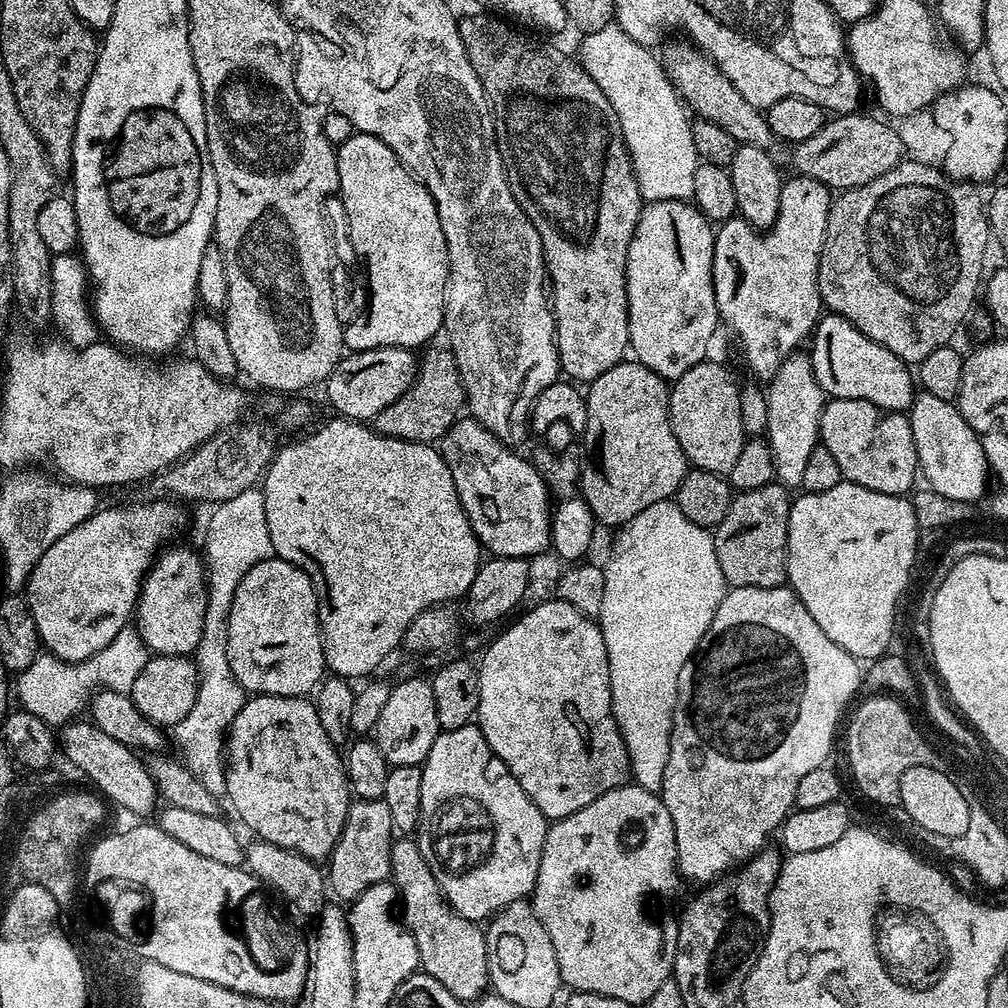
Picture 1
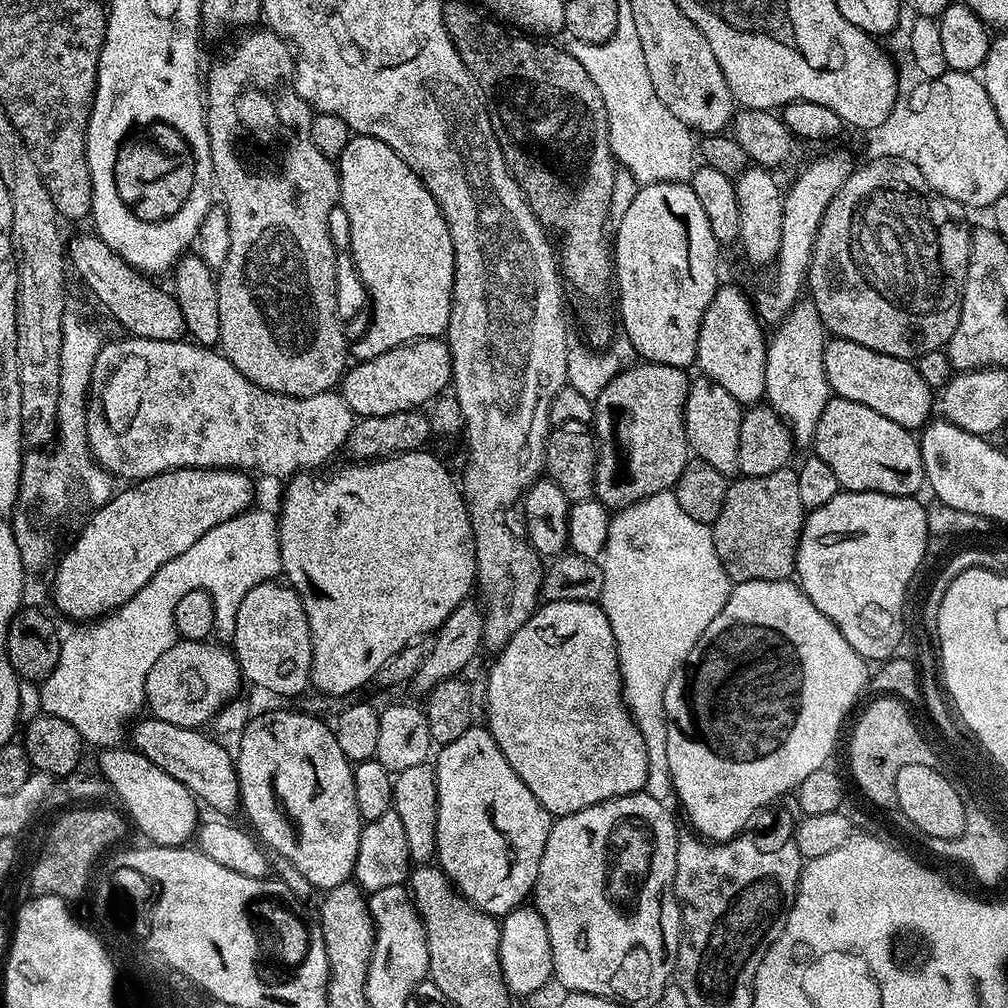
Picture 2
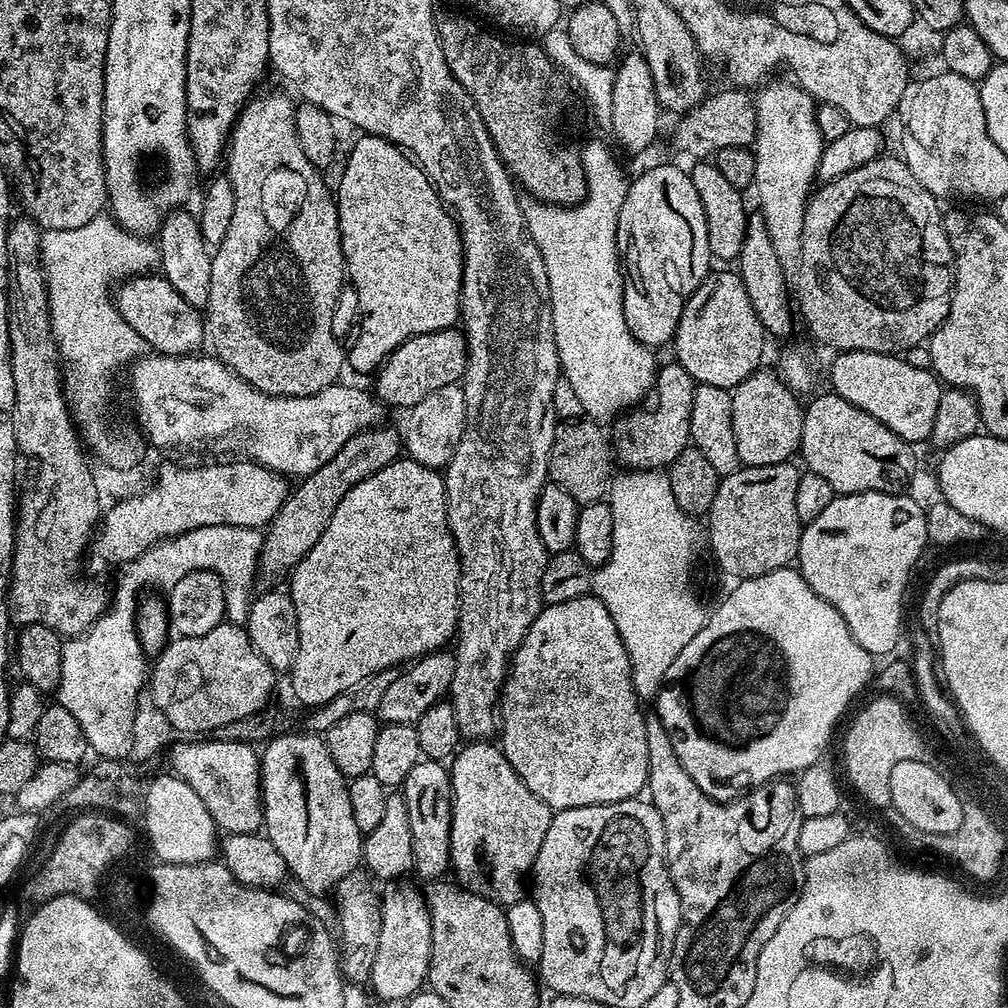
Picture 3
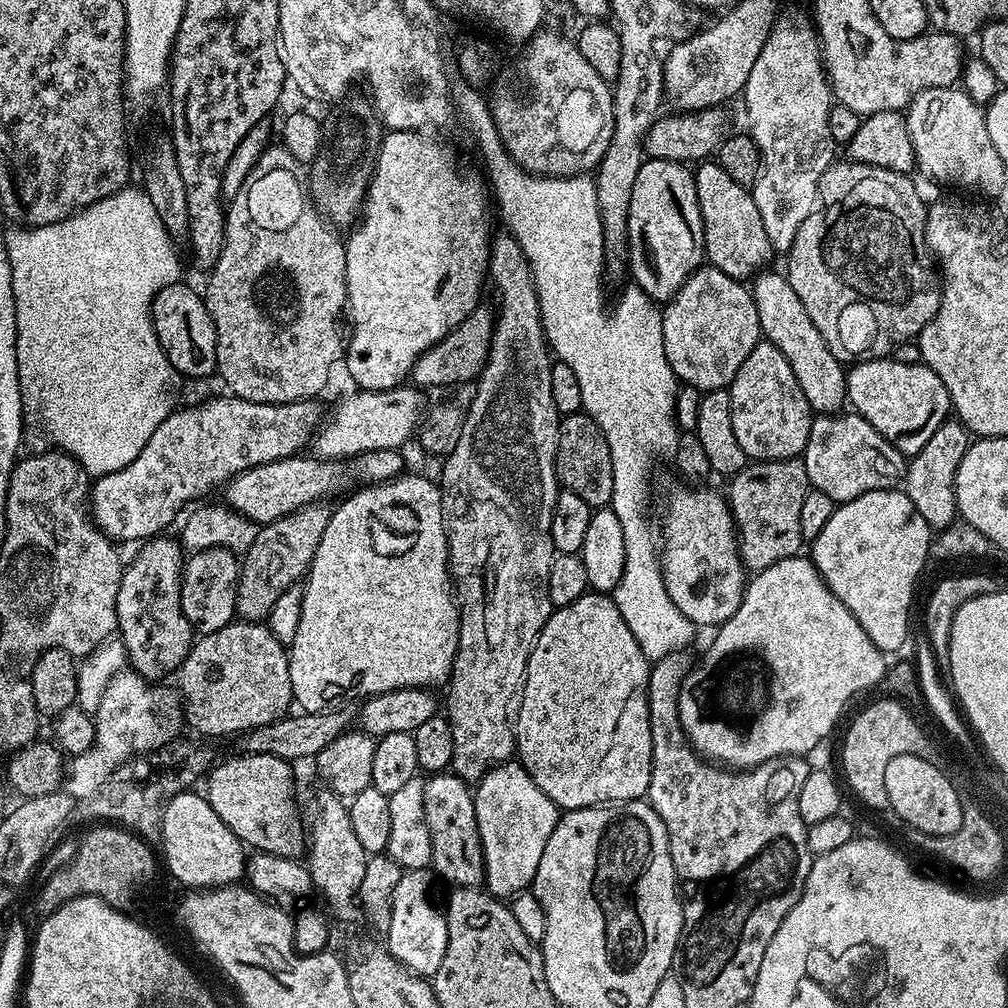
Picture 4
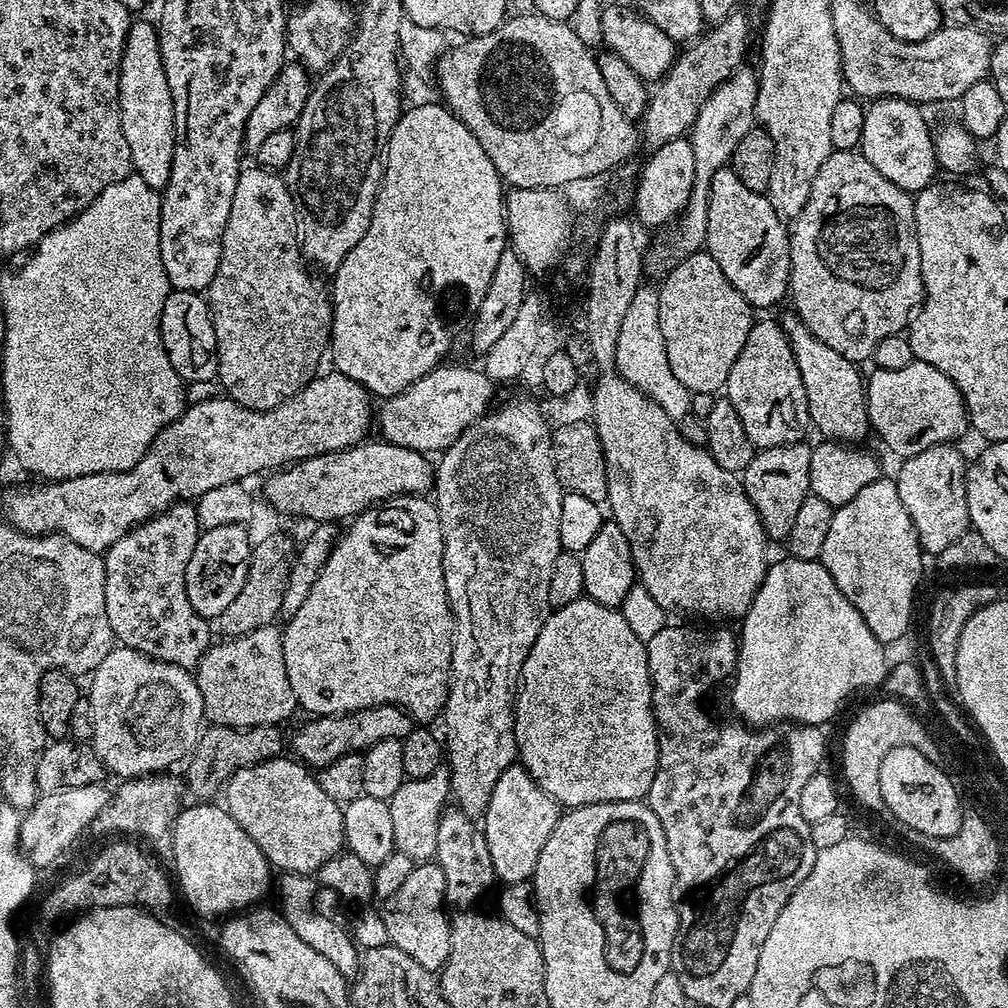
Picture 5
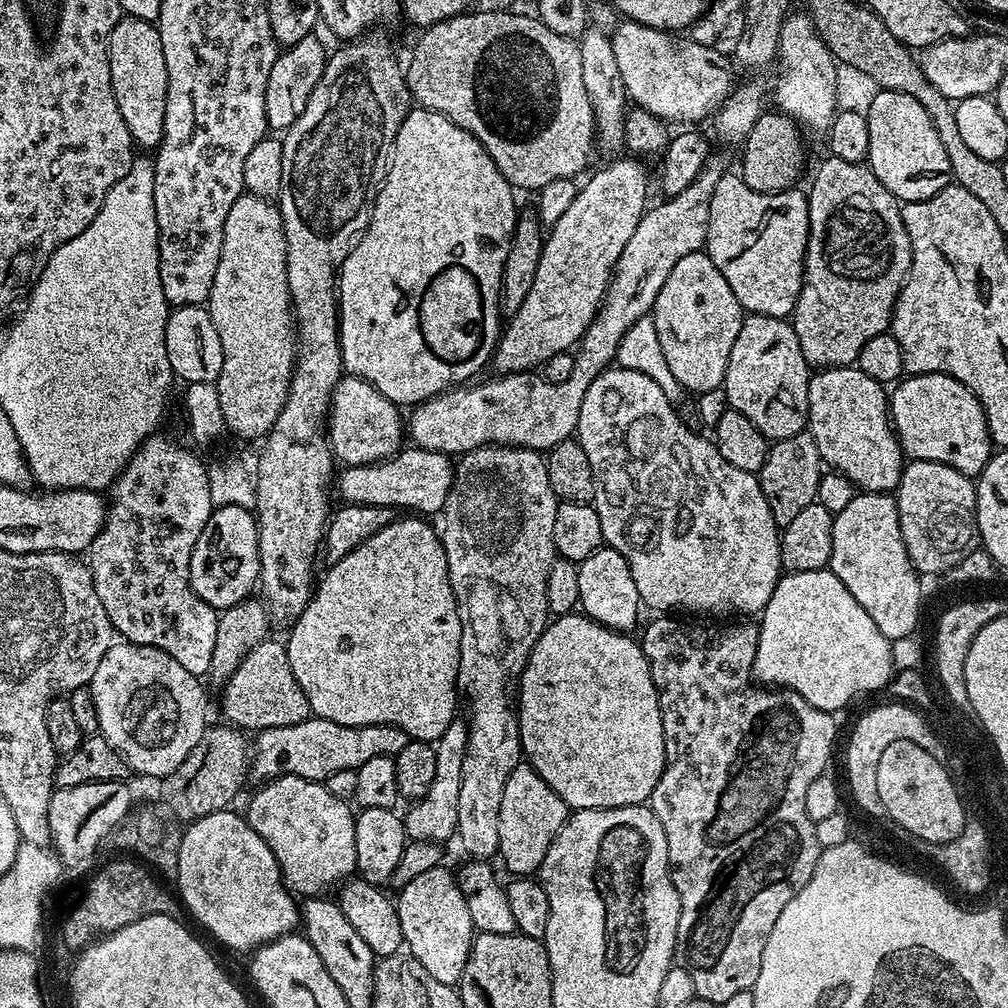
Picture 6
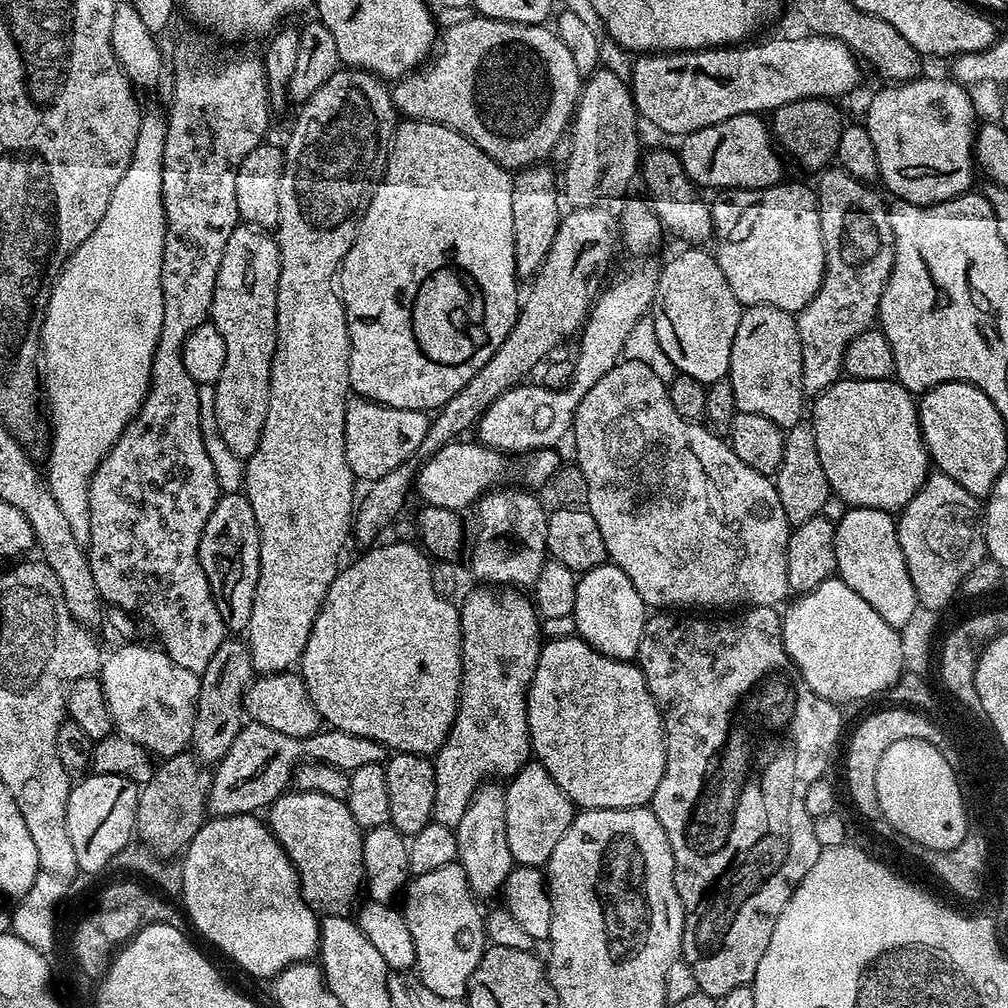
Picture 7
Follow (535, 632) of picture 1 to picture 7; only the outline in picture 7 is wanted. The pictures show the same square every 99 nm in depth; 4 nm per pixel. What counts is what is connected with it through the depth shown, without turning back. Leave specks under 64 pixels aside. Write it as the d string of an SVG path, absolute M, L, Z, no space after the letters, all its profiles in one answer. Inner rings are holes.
M575 634L560 636L543 645L540 649L538 666L534 670L532 685L528 691L528 729L532 739L532 756L548 771L550 778L562 786L562 790L570 797L577 809L586 808L642 808L651 801L654 790L658 790L658 782L662 782L662 774L666 770L666 746L664 745L664 719L660 716L660 708L648 689L648 683L639 663L626 660L615 660L602 654Z

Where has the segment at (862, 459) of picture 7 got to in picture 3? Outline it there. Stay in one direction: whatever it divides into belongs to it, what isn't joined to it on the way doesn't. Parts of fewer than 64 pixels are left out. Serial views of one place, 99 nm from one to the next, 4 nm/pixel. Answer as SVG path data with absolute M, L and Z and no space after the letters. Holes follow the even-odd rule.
M760 214L749 215L744 245L738 257L738 271L746 286L746 294L750 294L754 314L758 314L758 322L762 322L765 333L769 337L790 335L792 332L792 312L794 316L793 301L792 304L788 301L790 285L783 276L777 251L771 245L766 222Z

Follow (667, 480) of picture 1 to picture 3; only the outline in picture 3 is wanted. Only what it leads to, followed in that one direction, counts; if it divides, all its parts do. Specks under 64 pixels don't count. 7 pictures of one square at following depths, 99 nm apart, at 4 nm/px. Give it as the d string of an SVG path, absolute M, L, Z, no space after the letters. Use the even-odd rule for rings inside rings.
M669 362L661 363L656 373L656 383L654 385L654 397L656 401L652 404L652 413L649 414L644 406L637 406L627 414L615 417L614 423L610 428L610 439L614 449L614 456L617 461L624 463L623 467L628 470L644 470L648 464L648 444L660 456L673 458L684 448L689 447L692 435L690 434L690 412L694 410L694 390L697 382L680 364Z

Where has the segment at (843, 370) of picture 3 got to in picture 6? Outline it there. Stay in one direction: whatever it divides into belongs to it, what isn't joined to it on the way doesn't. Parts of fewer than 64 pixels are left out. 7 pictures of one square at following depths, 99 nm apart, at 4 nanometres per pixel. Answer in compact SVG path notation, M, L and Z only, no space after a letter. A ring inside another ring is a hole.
M941 372L905 375L891 389L890 415L896 437L900 440L900 449L908 460L925 460L926 462L942 462L946 466L954 466L962 474L973 478L979 477L980 471L988 465L988 459L994 454L992 436L988 433L988 419L978 402L978 398L962 382L953 376Z

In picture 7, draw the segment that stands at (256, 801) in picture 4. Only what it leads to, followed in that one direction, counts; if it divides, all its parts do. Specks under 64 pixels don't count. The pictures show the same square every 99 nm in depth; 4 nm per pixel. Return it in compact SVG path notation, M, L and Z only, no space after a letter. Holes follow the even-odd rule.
M286 790L268 805L266 823L296 868L300 892L313 912L321 917L348 916L364 884L364 832L354 822L347 803L326 798L326 794Z

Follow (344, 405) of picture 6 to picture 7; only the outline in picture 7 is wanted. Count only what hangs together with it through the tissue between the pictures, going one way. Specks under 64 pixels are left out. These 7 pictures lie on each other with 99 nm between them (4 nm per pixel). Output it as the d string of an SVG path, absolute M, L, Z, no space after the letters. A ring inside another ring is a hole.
M353 399L346 410L346 426L344 427L344 449L346 462L350 466L353 477L357 481L376 481L384 474L390 473L396 466L401 466L418 450L422 438L426 436L430 421L429 413L418 410L398 410L394 406L375 404L372 400Z

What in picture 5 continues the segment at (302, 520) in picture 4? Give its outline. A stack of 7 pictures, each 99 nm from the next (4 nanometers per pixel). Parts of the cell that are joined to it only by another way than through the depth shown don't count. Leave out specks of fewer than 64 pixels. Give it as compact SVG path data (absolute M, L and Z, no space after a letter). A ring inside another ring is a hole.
M268 536L265 540L257 539L252 549L252 557L248 563L246 582L242 582L242 590L238 590L234 602L222 610L218 624L228 638L245 636L259 628L267 628L272 619L280 616L282 594L286 594L286 582L290 578L290 570L294 559L294 544L288 536Z

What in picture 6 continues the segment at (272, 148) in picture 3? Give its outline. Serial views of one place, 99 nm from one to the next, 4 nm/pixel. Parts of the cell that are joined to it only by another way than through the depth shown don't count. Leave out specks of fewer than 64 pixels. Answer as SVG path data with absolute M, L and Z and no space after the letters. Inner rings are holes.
M245 194L239 196L230 206L230 214L226 214L226 226L222 234L222 254L218 258L218 270L214 270L214 286L210 290L206 307L210 318L214 322L214 330L218 330L218 338L222 342L222 374L215 382L218 390L218 402L222 406L222 418L224 427L229 433L241 436L244 440L256 440L267 437L268 432L274 426L278 414L288 397L288 387L292 381L292 374L296 371L296 325L292 314L292 299L290 298L290 286L286 278L286 234L284 233L284 223L279 207L267 196L253 196Z

